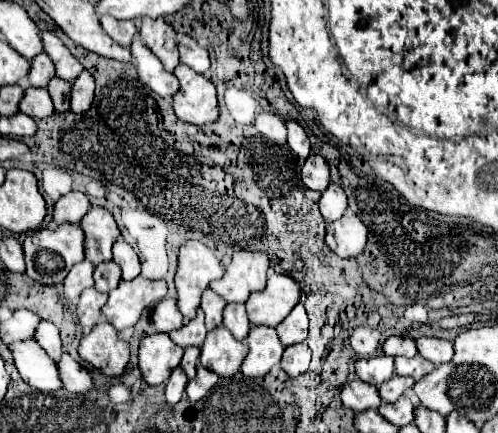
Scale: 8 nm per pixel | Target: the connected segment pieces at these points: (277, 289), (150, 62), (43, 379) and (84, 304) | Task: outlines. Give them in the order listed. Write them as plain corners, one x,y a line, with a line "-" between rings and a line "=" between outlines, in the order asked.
271,275
261,293
247,299
247,315
251,325
279,325
299,301
299,283
287,275
=
137,37
131,43
131,55
133,55
133,65
137,69
139,81
151,87
161,97
173,97
173,93
179,89
177,77
173,73
167,73
161,61
=
19,341
9,345
13,351
15,365
21,373
21,377
35,389
39,391
57,391
63,389
61,377
59,377
59,367
43,349
39,349
37,341
=
93,287
85,289
81,293
79,301
77,301
77,317
79,317
79,323
85,329
91,329
99,321
99,315
101,315
101,309
103,309
105,303
107,303
107,295
105,293
99,293

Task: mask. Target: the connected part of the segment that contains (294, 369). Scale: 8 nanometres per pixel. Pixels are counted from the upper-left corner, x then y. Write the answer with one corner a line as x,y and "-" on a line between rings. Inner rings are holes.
305,343
289,345
283,351
281,367
289,377
297,377
309,369
309,359
311,359
311,349

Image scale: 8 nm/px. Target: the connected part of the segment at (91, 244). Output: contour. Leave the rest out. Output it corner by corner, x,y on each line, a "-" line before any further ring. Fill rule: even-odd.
91,207
81,221
81,229
85,231
85,257
93,265
111,261
111,245
119,237
113,215
103,207

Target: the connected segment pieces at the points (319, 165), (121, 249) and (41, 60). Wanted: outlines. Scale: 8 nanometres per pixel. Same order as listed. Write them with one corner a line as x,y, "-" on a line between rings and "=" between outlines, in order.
321,155
307,157
301,169
303,183
313,191
323,191
329,185
329,165
=
119,237
119,241
115,241
113,245
113,261
121,267
123,271
123,279
133,279
141,273
141,265
139,265
139,257
133,251
131,245
125,243
123,237
=
47,53
37,55
31,61
31,71
29,71
29,83
31,87
47,87
47,81
55,77
55,65
51,65
51,57

